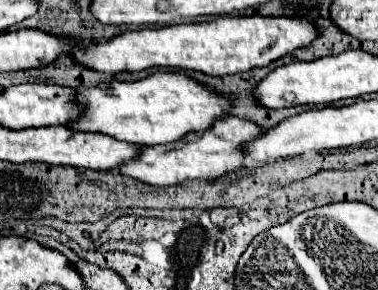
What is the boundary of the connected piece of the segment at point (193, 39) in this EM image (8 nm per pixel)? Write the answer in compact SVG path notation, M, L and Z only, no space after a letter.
M219 17L215 21L203 23L181 23L159 29L129 31L109 41L101 41L97 45L93 43L91 49L77 49L73 57L85 67L105 73L143 71L149 67L181 67L223 77L255 67L265 67L285 55L291 55L303 45L311 45L319 33L321 29L315 29L315 23L301 17Z

